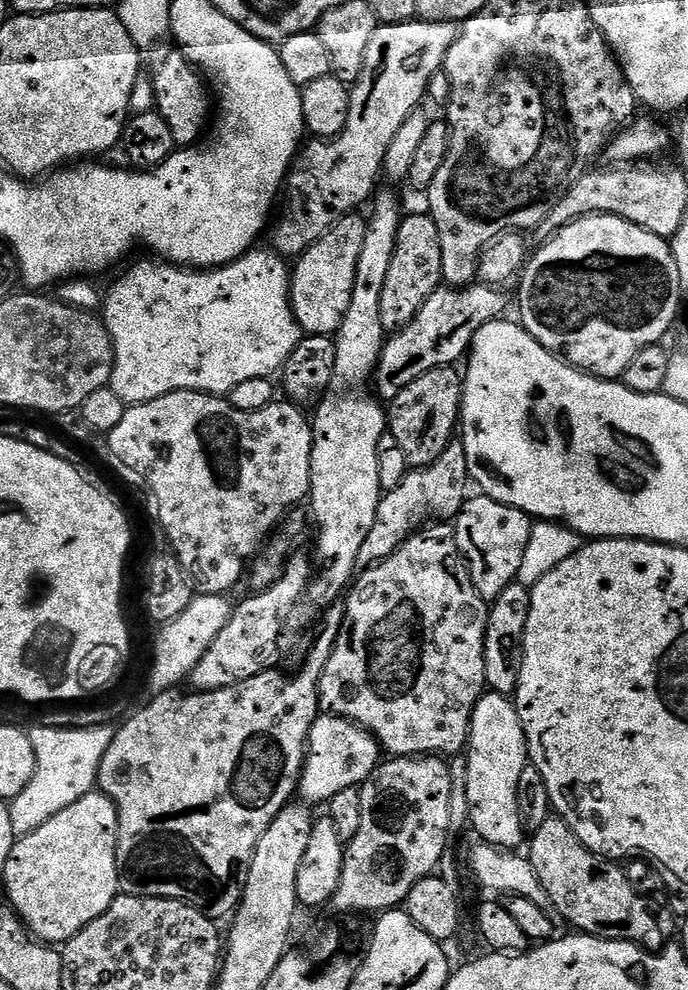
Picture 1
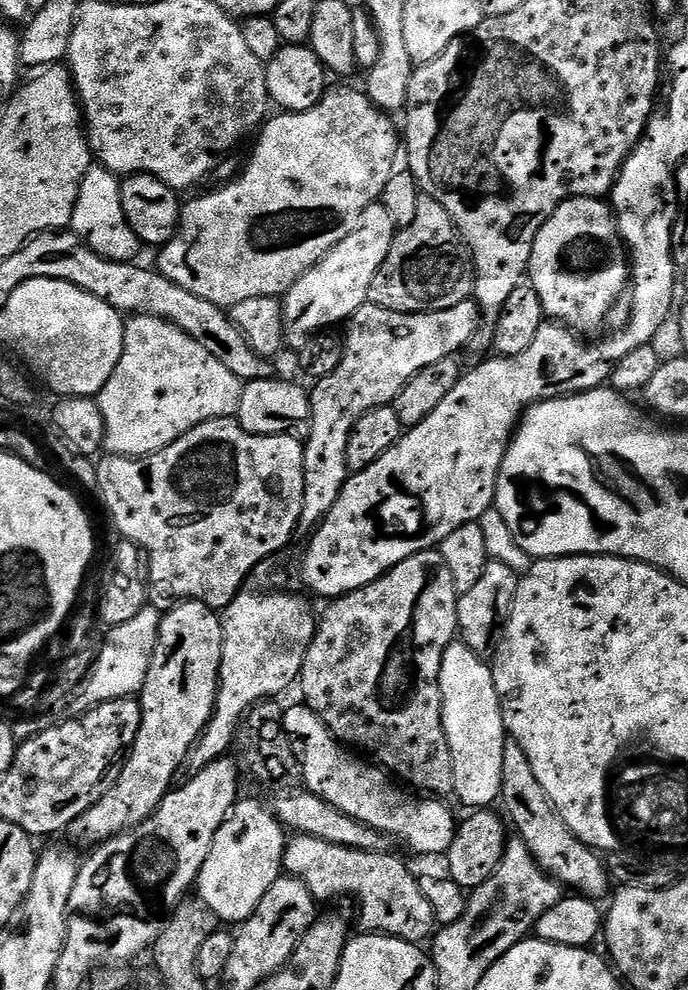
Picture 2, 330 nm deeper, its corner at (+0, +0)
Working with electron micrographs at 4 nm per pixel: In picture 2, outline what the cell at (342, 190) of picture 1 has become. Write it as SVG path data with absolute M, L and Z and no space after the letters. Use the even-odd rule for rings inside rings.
M336 88L325 91L324 97L310 110L305 112L285 112L281 111L280 116L273 115L259 129L255 137L256 145L252 148L252 157L248 160L248 165L243 165L242 171L235 178L221 183L217 192L208 192L205 196L200 196L197 200L192 200L183 205L180 210L180 226L176 229L174 238L170 243L163 245L159 249L160 264L158 271L170 282L182 286L182 290L190 290L190 294L198 294L198 298L206 298L206 302L214 302L214 306L225 310L231 310L238 306L238 302L246 302L246 298L266 298L267 296L283 297L298 282L298 278L305 276L309 270L346 234L350 234L358 226L358 218L366 214L370 205L377 203L386 186L390 182L394 171L392 159L396 156L396 140L398 144L398 128L392 125L393 117L377 108L376 103L368 97L367 91L356 88Z

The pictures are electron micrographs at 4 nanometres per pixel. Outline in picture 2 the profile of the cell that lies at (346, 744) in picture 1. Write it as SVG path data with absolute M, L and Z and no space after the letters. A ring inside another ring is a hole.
M241 799L218 834L214 834L212 849L200 871L198 899L215 914L217 921L225 920L233 926L243 924L254 914L258 902L266 898L266 890L280 879L285 847L285 829L271 807Z

